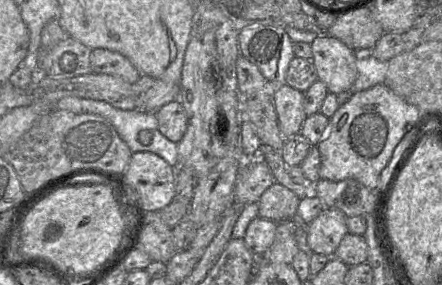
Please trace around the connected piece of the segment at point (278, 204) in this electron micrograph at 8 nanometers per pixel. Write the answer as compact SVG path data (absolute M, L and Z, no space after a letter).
M273 183L258 201L258 216L276 223L294 219L300 198L280 183Z

